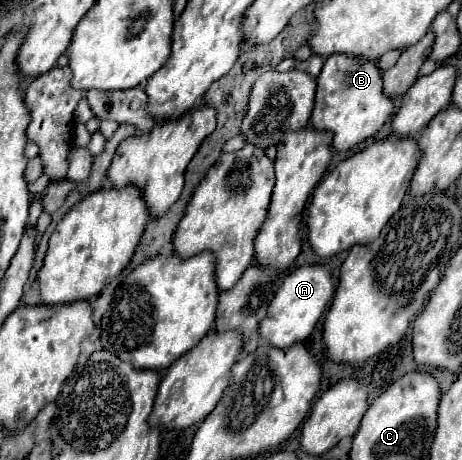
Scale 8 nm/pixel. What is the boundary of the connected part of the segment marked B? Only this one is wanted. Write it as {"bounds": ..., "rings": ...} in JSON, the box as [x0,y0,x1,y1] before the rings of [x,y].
{"bounds":[312,53,394,151],"rings":[[[334,53],[326,59],[320,75],[318,75],[318,89],[316,89],[316,107],[312,113],[314,129],[328,129],[334,131],[332,147],[336,151],[348,151],[354,145],[362,143],[364,139],[372,137],[382,125],[390,119],[394,111],[394,101],[384,93],[384,79],[382,69],[378,67],[376,59],[366,57],[352,57]]]}

